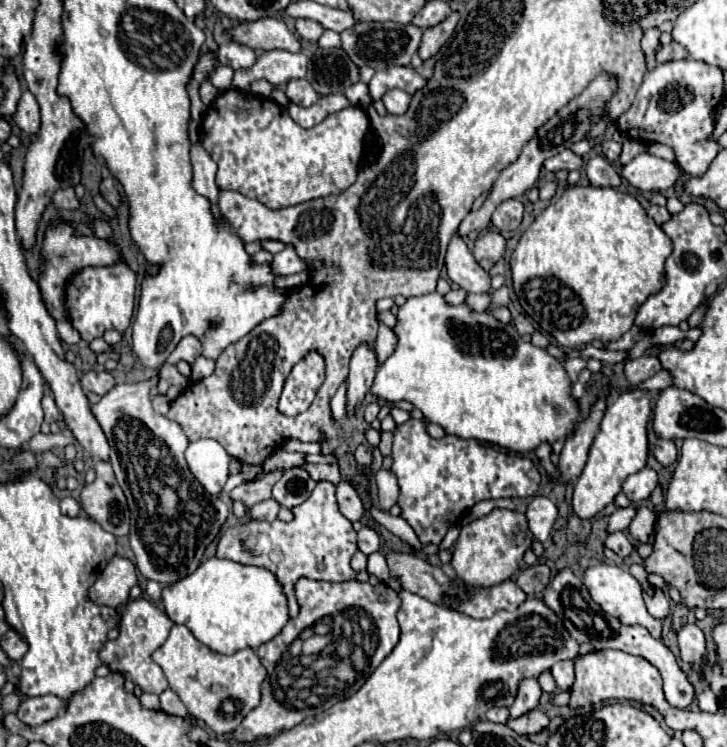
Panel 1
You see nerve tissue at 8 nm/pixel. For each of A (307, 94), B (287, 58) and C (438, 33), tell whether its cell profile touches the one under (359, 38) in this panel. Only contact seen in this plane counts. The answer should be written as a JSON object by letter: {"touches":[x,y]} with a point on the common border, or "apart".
{"A":"apart","B":"apart","C":{"touches":[420,40]}}

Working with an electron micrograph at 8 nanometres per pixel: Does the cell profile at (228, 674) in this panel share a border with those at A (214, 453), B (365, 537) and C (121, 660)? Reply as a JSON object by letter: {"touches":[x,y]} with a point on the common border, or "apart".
{"A":"apart","B":"apart","C":{"touches":[158,663]}}

